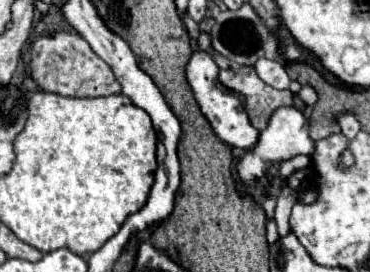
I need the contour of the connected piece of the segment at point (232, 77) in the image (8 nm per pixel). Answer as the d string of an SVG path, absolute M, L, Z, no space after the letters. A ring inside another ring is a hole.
M241 66L237 72L233 68L221 70L219 80L223 86L229 86L229 90L235 90L237 94L245 96L247 102L247 114L257 126L257 130L265 130L269 124L271 114L279 106L291 106L293 104L293 94L291 90L277 90L271 88L269 84L261 82L253 66Z

